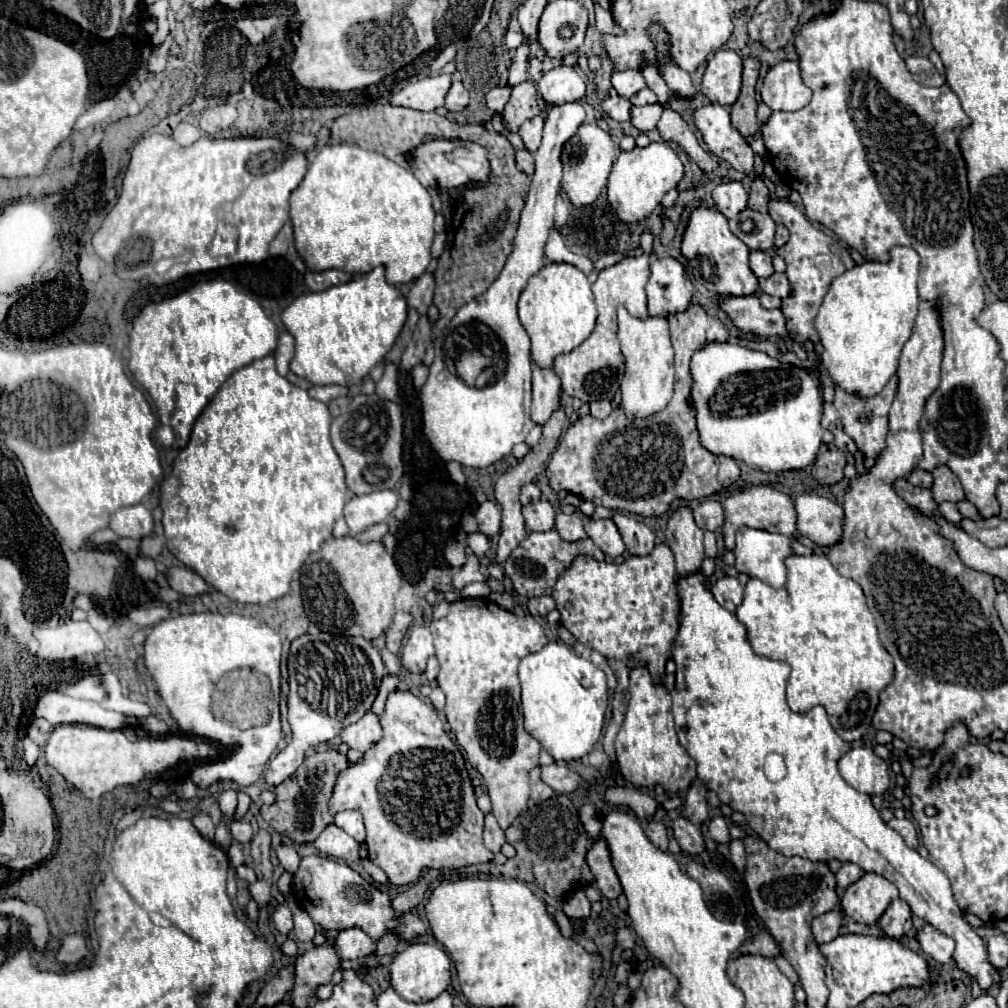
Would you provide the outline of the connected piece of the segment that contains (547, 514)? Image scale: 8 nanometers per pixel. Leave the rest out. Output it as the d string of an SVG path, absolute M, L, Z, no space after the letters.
M538 501L522 507L522 515L526 519L526 529L532 531L550 531L554 529L556 511L548 501Z

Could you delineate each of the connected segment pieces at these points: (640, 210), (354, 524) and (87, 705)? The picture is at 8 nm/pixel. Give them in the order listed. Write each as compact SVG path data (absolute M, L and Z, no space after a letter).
M650 143L648 147L634 147L632 151L622 151L612 167L608 179L608 201L616 209L618 217L626 223L646 219L662 201L662 197L678 187L684 177L684 163L678 153L666 143Z
M392 489L354 495L344 507L344 519L354 535L362 533L372 525L386 521L386 517L396 509L396 501L398 493Z
M56 692L44 694L37 700L34 715L48 719L48 723L54 727L62 723L86 723L100 729L126 727L126 715L104 709L94 701L72 699Z

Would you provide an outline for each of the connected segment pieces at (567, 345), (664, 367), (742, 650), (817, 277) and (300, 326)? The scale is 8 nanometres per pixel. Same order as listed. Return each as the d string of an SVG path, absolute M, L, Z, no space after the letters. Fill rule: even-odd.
M548 263L530 277L518 301L518 315L532 341L532 361L550 367L556 355L570 353L594 331L598 313L586 273L570 263Z
M624 307L618 309L618 339L626 357L626 373L620 385L622 407L628 419L650 417L666 407L674 389L674 349L666 317L632 317Z
M694 573L678 579L678 595L682 601L682 617L676 641L672 645L672 657L676 661L676 687L672 691L672 713L676 715L676 733L680 745L696 761L698 779L706 789L712 789L718 799L740 811L752 831L758 833L766 845L786 857L808 857L810 861L838 859L842 863L852 861L864 871L878 873L894 883L900 891L900 899L906 901L914 915L934 925L946 937L954 939L954 961L960 971L974 977L984 993L1002 981L1000 971L990 963L988 949L982 937L962 917L962 909L954 903L950 881L934 863L920 857L916 849L906 847L904 839L882 821L880 813L870 801L870 795L852 789L838 773L838 759L850 751L846 743L830 725L826 709L814 707L808 713L794 713L786 703L786 681L790 665L786 661L772 661L752 651L746 641L746 629L734 613L716 603L712 593L704 587L704 575ZM778 753L786 763L786 777L782 781L770 781L764 773L764 757Z
M772 199L768 203L768 209L770 209L770 217L776 223L782 223L790 231L788 243L776 251L780 257L784 257L786 275L788 275L792 287L794 287L792 295L782 301L782 313L786 317L788 333L790 333L790 337L794 341L818 343L818 331L814 327L814 319L818 315L820 303L822 303L832 279L842 275L846 269L852 269L854 261L852 261L848 249L840 241L836 241L834 237L826 235L822 229L814 227L806 219L806 215L796 205L792 205L790 201ZM846 255L848 255L848 263L846 263Z
M376 267L374 271L362 275L360 279L330 287L326 291L300 295L282 313L282 323L296 341L296 355L290 363L290 371L310 381L312 385L342 385L342 387L360 385L362 379L370 373L370 369L376 363L380 363L384 355L392 349L406 321L406 311L408 311L406 299L394 285L386 283L382 267Z

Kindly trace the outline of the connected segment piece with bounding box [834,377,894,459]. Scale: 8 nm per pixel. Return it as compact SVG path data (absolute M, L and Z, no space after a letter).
M894 377L888 381L888 385L884 387L884 391L878 393L878 395L874 395L874 397L860 397L860 395L854 395L854 393L846 393L840 385L834 387L834 393L836 393L834 395L834 407L840 413L844 431L854 439L856 447L862 453L866 451L866 457L872 457L872 459L876 459L878 455L882 455L882 451L886 449L888 411L890 411L890 405L894 401Z

